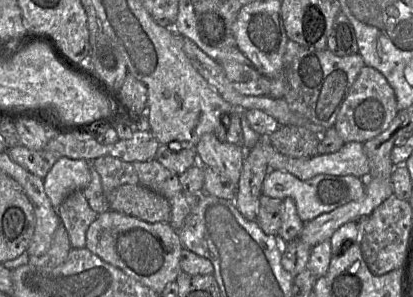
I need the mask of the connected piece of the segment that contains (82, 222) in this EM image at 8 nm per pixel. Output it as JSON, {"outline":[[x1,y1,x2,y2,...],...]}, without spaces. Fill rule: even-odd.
{"outline":[[82,190,73,191,67,195,56,208,56,212,67,232,71,247,85,248,86,232,98,214,91,209]]}

